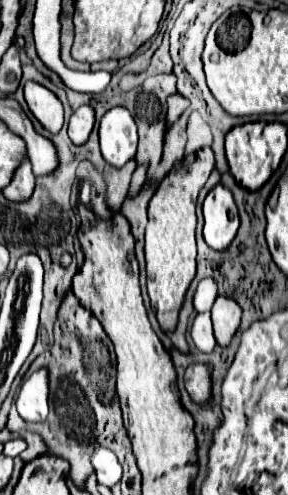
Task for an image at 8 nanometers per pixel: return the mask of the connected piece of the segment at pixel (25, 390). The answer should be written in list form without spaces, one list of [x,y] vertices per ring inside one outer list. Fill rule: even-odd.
[[[39,368],[21,386],[17,396],[19,416],[27,422],[43,422],[49,412],[49,370]]]

